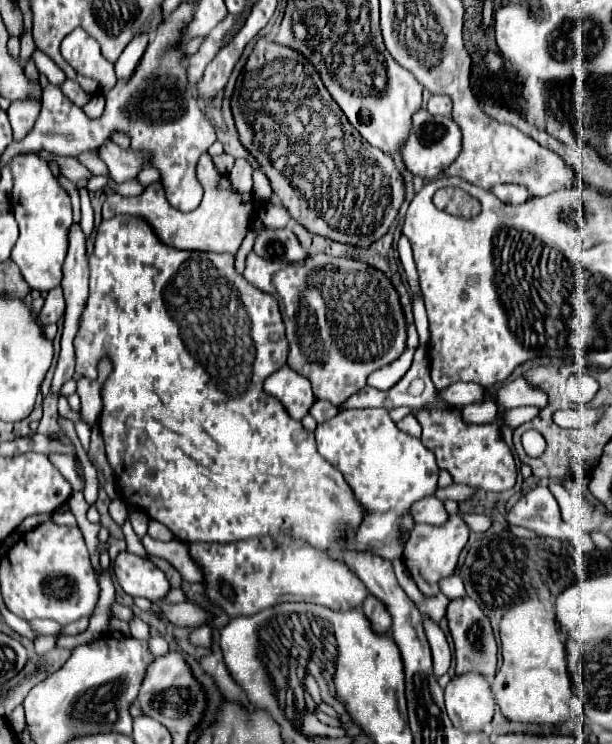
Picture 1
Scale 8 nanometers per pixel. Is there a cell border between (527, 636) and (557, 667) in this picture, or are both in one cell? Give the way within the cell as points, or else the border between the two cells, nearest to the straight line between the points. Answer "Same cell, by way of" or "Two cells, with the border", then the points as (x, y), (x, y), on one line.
Same cell, by way of (557, 651)

